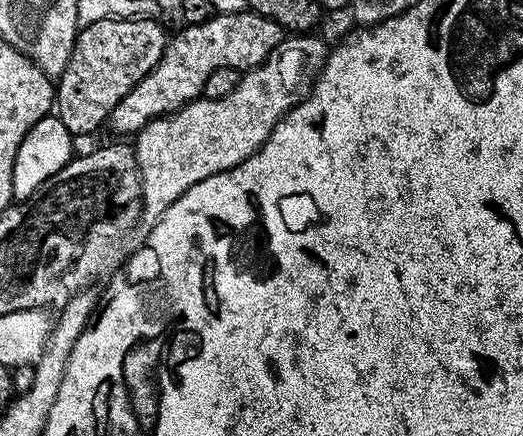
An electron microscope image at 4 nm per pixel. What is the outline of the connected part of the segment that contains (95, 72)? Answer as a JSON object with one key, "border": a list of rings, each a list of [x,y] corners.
{"border":[[[133,17],[130,19],[103,19],[81,26],[76,33],[74,49],[70,53],[70,61],[66,69],[58,76],[54,87],[54,114],[66,125],[73,137],[88,135],[100,126],[107,124],[112,110],[143,78],[158,65],[164,47],[169,43],[169,36],[164,36],[164,27],[155,23],[152,17]]]}

